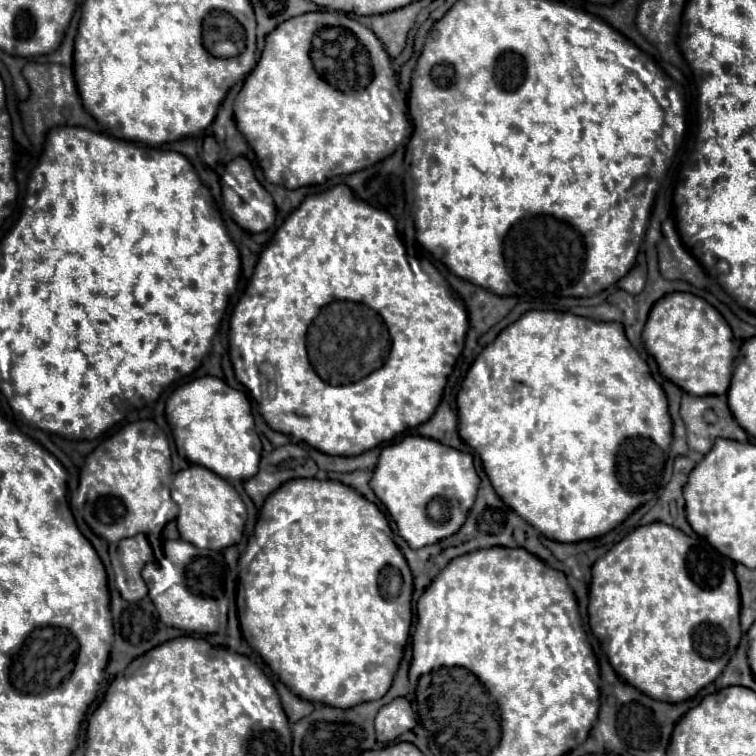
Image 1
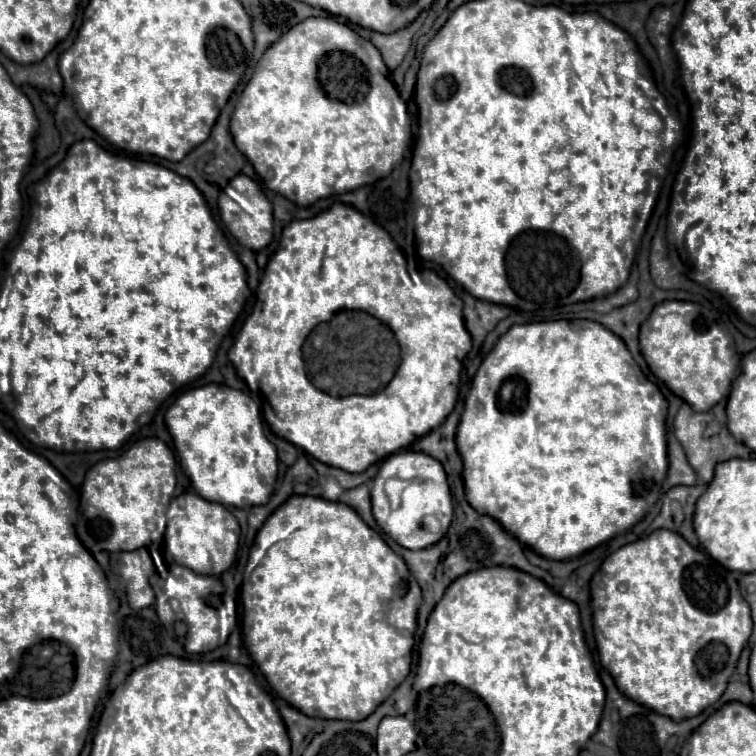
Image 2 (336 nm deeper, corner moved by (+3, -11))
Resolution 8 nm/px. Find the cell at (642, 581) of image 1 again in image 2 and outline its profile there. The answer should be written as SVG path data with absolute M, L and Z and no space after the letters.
M656 530L650 536L636 540L632 544L622 546L620 550L616 550L596 572L590 582L592 588L592 616L594 638L596 638L596 646L598 646L598 654L600 654L600 664L612 674L612 678L616 680L618 690L628 696L630 700L658 712L664 714L672 720L686 720L686 718L694 718L698 716L704 708L708 708L710 704L714 704L726 690L726 684L738 664L740 652L744 648L744 644L748 642L750 634L752 634L752 616L750 616L750 606L744 600L744 596L740 594L738 582L732 578L730 570L722 568L718 562L714 562L712 558L708 558L702 550L692 548L682 536L678 536L676 532L670 530Z

